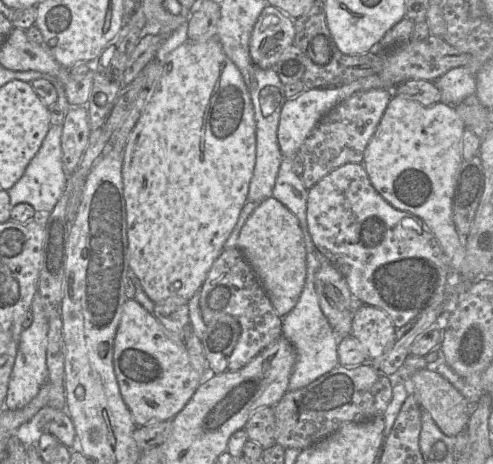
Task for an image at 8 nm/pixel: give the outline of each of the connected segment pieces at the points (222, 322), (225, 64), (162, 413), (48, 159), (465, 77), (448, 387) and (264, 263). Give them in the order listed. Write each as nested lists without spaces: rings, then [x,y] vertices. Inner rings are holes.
[[[221,315],[206,325],[201,338],[205,357],[217,375],[228,370],[230,356],[241,335],[239,322],[230,315]]]
[[[217,37],[205,42],[185,41],[169,51],[162,64],[158,85],[131,131],[123,152],[122,179],[126,207],[129,268],[155,304],[171,297],[191,299],[202,287],[214,261],[234,229],[240,212],[248,201],[248,190],[256,162],[256,123],[250,93],[237,66],[226,56]]]
[[[126,300],[113,346],[113,368],[120,394],[136,427],[154,421],[171,421],[189,402],[200,385],[200,374],[193,368],[184,342],[169,332],[152,313],[136,300]]]
[[[51,125],[40,149],[27,165],[22,177],[7,191],[12,207],[19,203],[28,203],[40,217],[47,217],[52,212],[67,185],[62,162],[61,136],[62,125]]]
[[[455,67],[434,82],[440,93],[440,102],[455,107],[465,98],[475,94],[476,76],[467,67]]]
[[[427,368],[420,369],[412,376],[409,388],[421,408],[430,413],[444,434],[454,437],[467,428],[472,412],[471,405],[465,397],[439,373],[430,371]]]
[[[274,197],[266,198],[242,226],[237,248],[254,270],[276,313],[281,318],[286,316],[297,304],[307,275],[305,242],[296,216]]]

